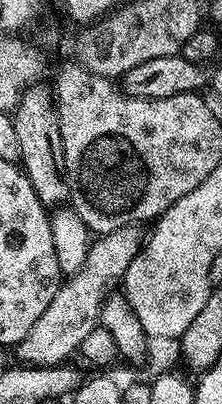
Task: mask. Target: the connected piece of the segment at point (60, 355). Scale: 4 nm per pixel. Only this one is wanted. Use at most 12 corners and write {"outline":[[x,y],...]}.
{"outline":[[138,226],[100,235],[17,344],[18,362],[57,367],[99,326],[137,257]]}

